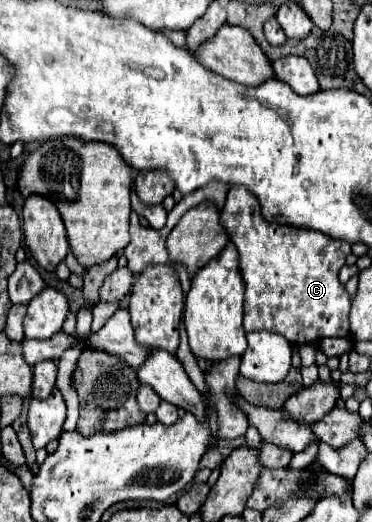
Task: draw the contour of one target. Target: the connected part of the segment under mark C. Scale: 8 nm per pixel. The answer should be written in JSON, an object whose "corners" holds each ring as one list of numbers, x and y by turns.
{"corners":[[241,185,231,187,221,211,221,223,225,229,229,229,231,241,239,253,239,271,245,283,245,331,275,331,291,343,299,345,323,337,349,337,347,309,351,307,351,297,339,283,339,269,345,265,345,257,351,251,347,241,327,237,325,233,313,229,295,229,291,225,267,223,261,215,257,197]]}

